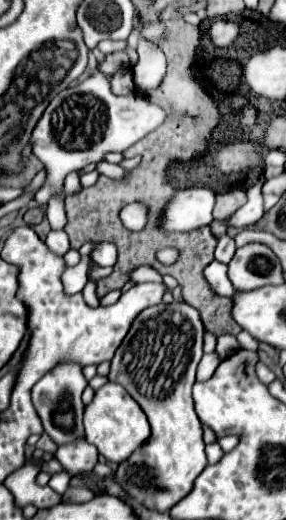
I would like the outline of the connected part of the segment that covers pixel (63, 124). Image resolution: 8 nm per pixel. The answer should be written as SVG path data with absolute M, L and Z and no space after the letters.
M98 71L86 81L60 91L48 103L30 135L32 153L44 163L46 169L50 169L46 183L34 196L35 201L45 206L54 191L60 189L64 201L66 197L64 180L70 171L84 169L90 163L98 163L110 151L124 153L128 147L144 139L148 133L156 131L164 123L164 119L166 119L164 109L150 103L142 95L130 93L124 97L116 97L110 91L108 77L104 77Z

